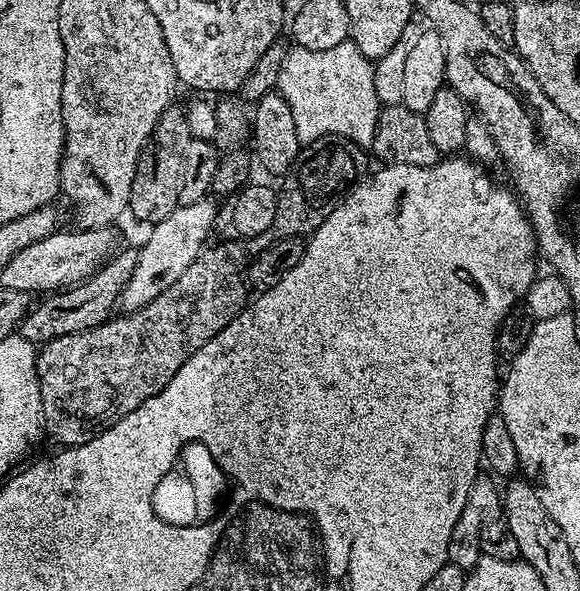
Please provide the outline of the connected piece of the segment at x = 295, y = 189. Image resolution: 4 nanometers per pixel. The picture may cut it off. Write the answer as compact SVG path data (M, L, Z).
M324 135L321 139L304 144L297 154L293 170L280 180L275 221L271 221L271 229L267 229L267 233L259 233L259 237L248 242L206 246L199 252L197 259L187 265L183 277L179 277L175 285L163 289L163 293L159 293L155 301L143 305L138 311L114 314L106 323L100 323L86 331L55 337L50 343L40 344L37 353L37 376L47 435L61 443L57 445L62 448L78 447L91 441L99 433L127 417L127 413L139 409L143 401L162 391L185 362L196 351L203 349L203 345L207 345L207 341L218 335L247 305L245 274L251 256L257 256L279 239L289 236L308 237L315 229L319 229L319 225L323 225L335 205L339 205L345 198L351 185L356 184L366 174L365 155L366 148L342 135Z

